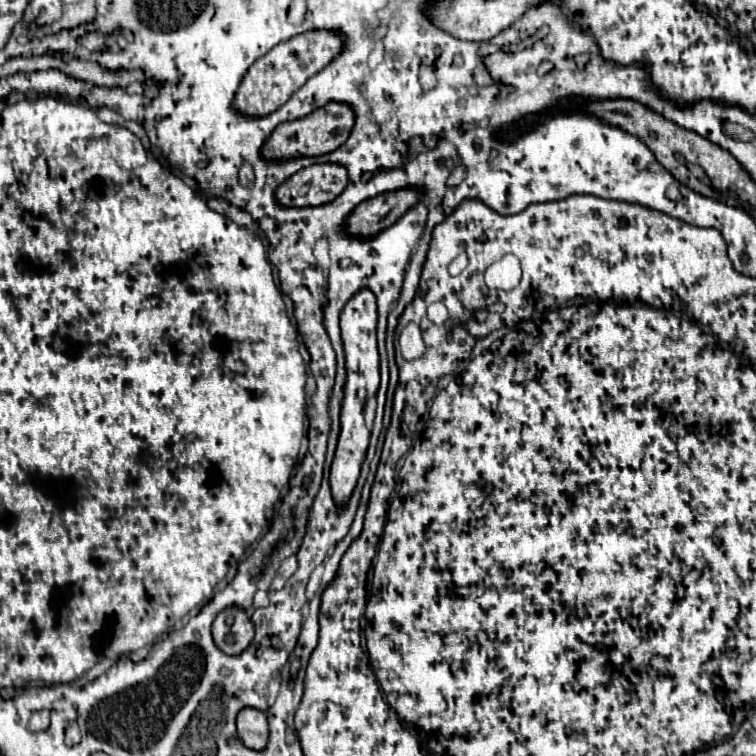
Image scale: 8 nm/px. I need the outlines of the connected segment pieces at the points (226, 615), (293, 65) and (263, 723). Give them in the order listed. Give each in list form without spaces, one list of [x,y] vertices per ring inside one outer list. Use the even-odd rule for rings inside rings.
[[[229,606],[217,614],[213,622],[213,640],[225,654],[243,652],[255,636],[255,628],[247,612],[239,606]]]
[[[329,30],[303,32],[283,44],[277,44],[271,52],[267,52],[247,70],[247,74],[235,94],[235,100],[233,100],[235,110],[243,116],[267,116],[267,114],[275,112],[313,74],[323,70],[341,52],[341,46],[343,46],[343,36],[329,32]]]
[[[243,708],[237,716],[237,732],[247,748],[263,750],[269,736],[265,712],[257,708]]]

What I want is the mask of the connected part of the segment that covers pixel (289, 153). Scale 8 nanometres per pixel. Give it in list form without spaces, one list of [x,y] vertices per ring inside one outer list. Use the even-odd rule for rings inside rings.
[[[329,102],[323,108],[317,108],[309,116],[293,122],[279,124],[273,134],[265,140],[261,148],[261,156],[265,160],[291,160],[291,158],[303,158],[303,156],[323,156],[333,150],[337,150],[349,136],[353,128],[353,110],[347,104]]]

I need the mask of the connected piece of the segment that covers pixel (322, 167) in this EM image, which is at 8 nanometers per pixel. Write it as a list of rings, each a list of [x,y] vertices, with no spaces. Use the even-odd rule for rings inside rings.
[[[313,164],[299,170],[275,190],[275,200],[287,208],[333,202],[347,186],[347,170],[339,164]]]

